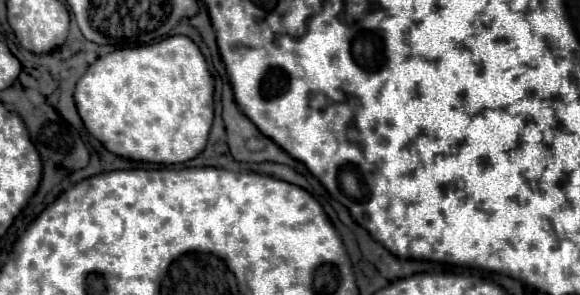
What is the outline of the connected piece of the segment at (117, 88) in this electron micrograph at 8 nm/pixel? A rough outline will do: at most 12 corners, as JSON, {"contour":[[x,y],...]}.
{"contour":[[188,36],[100,56],[74,100],[112,154],[182,164],[214,82]]}

